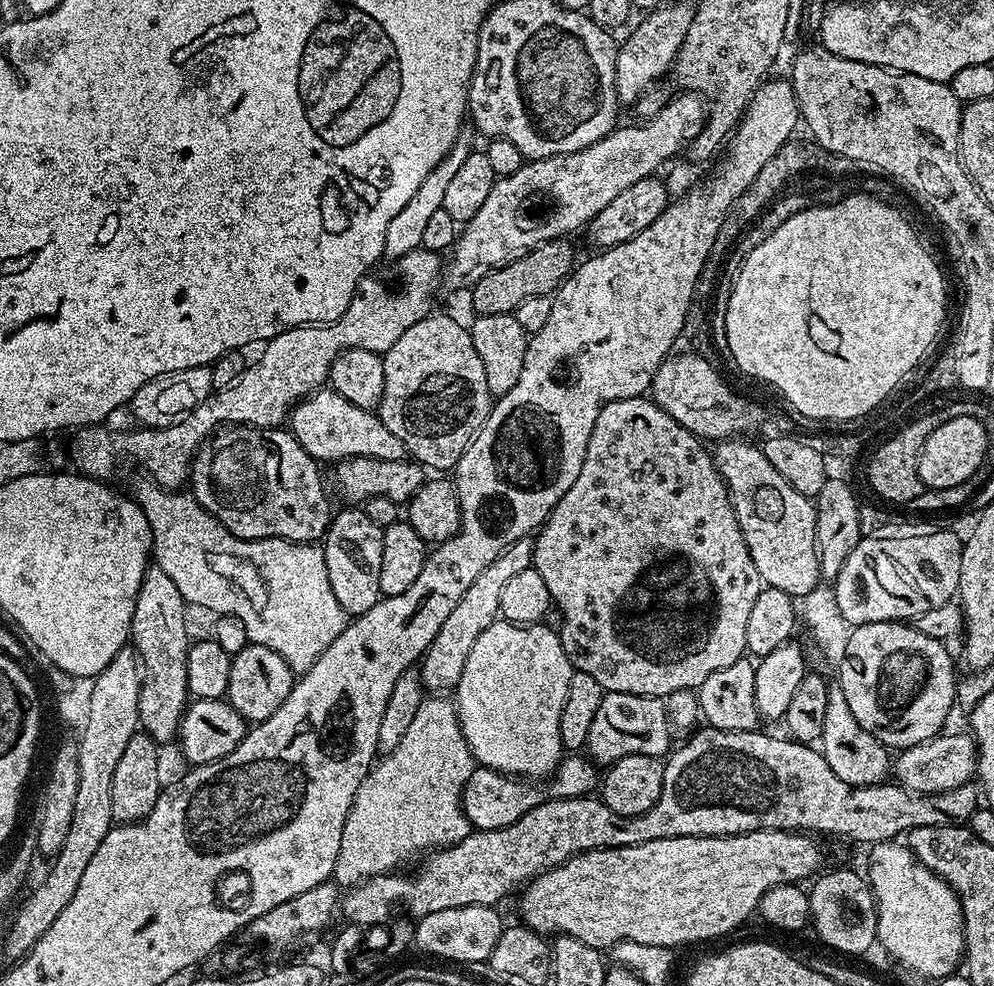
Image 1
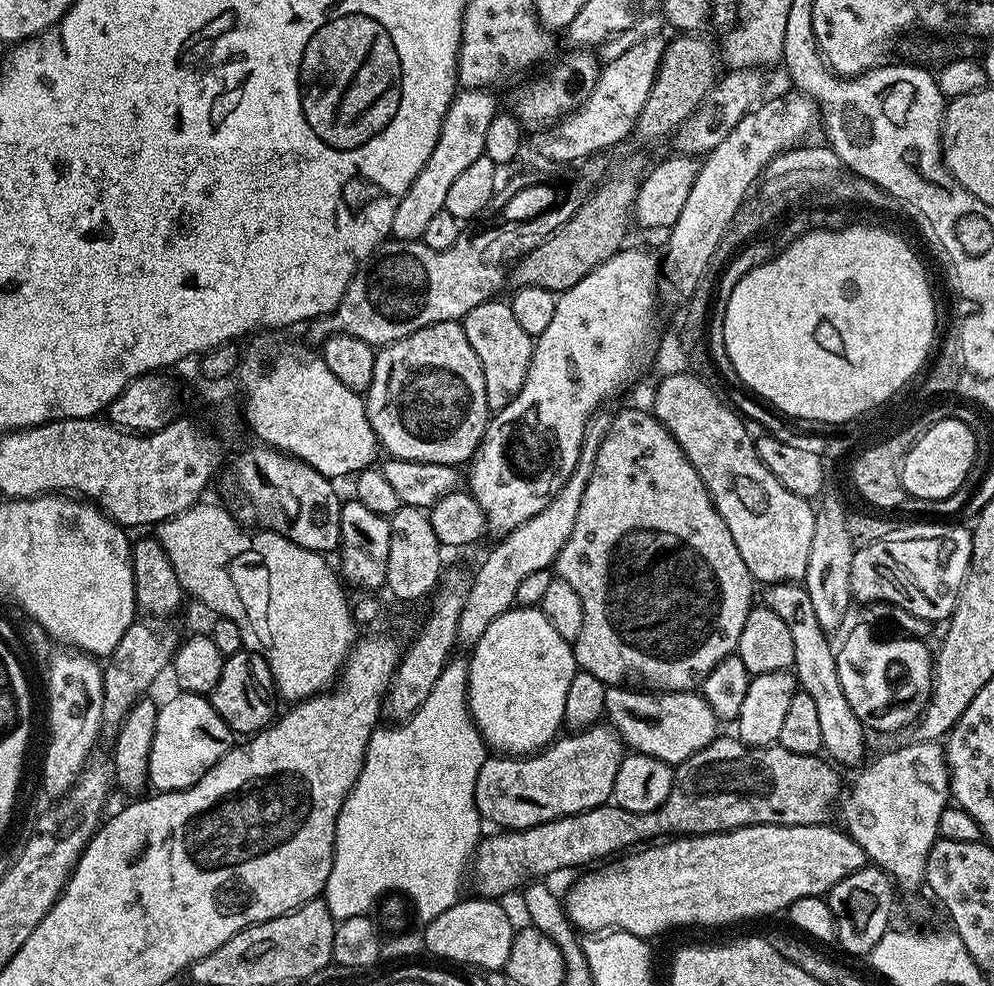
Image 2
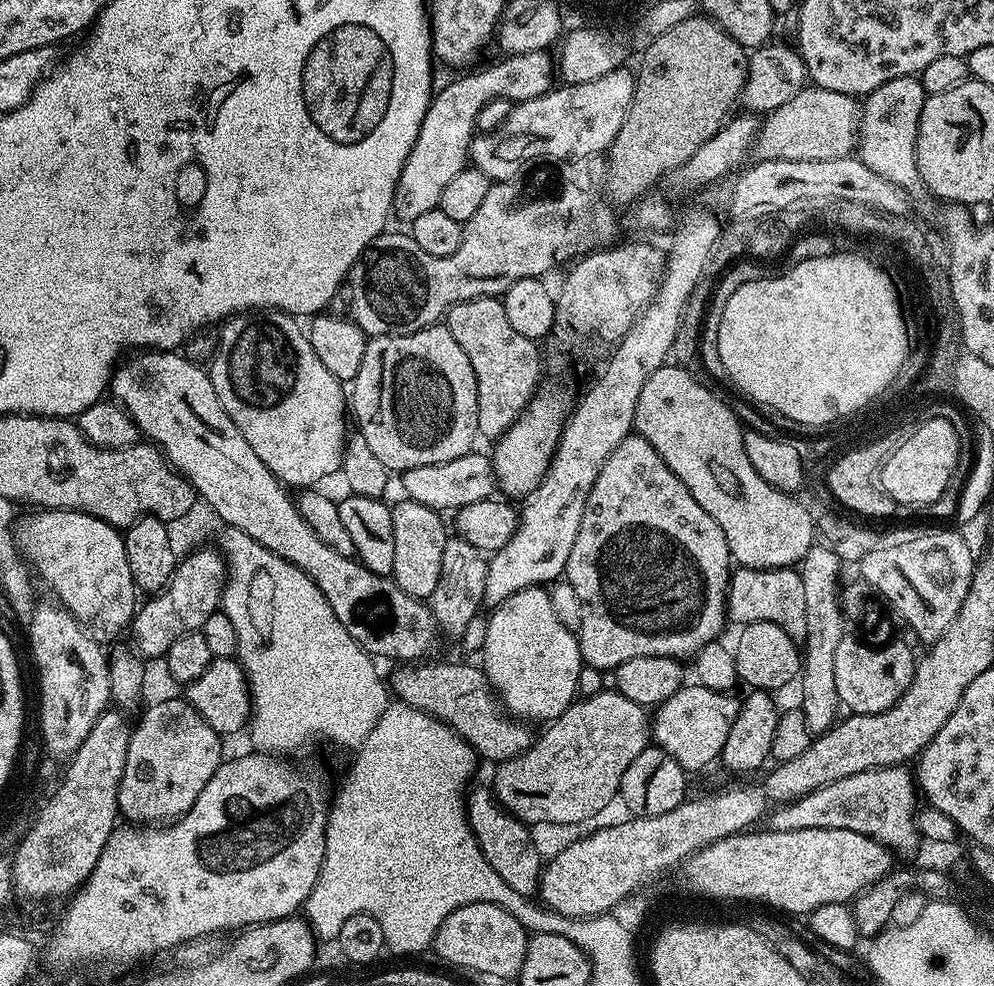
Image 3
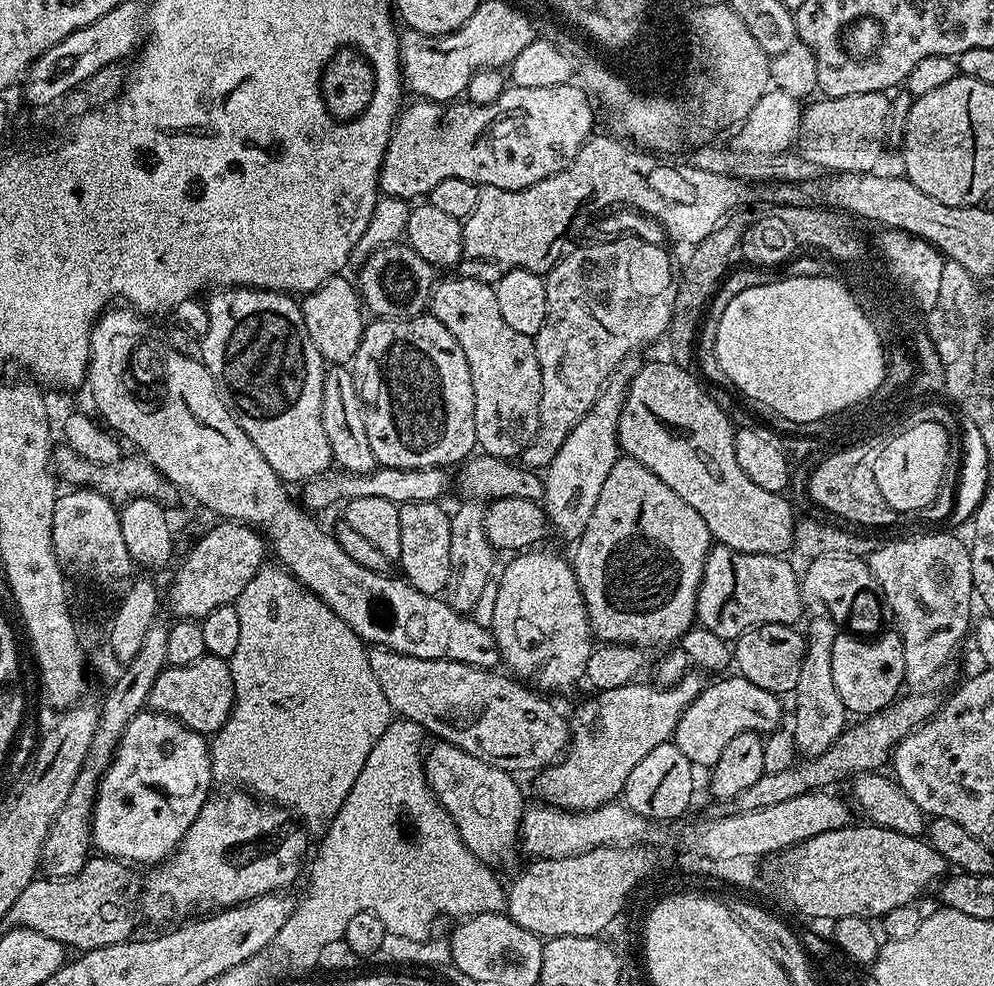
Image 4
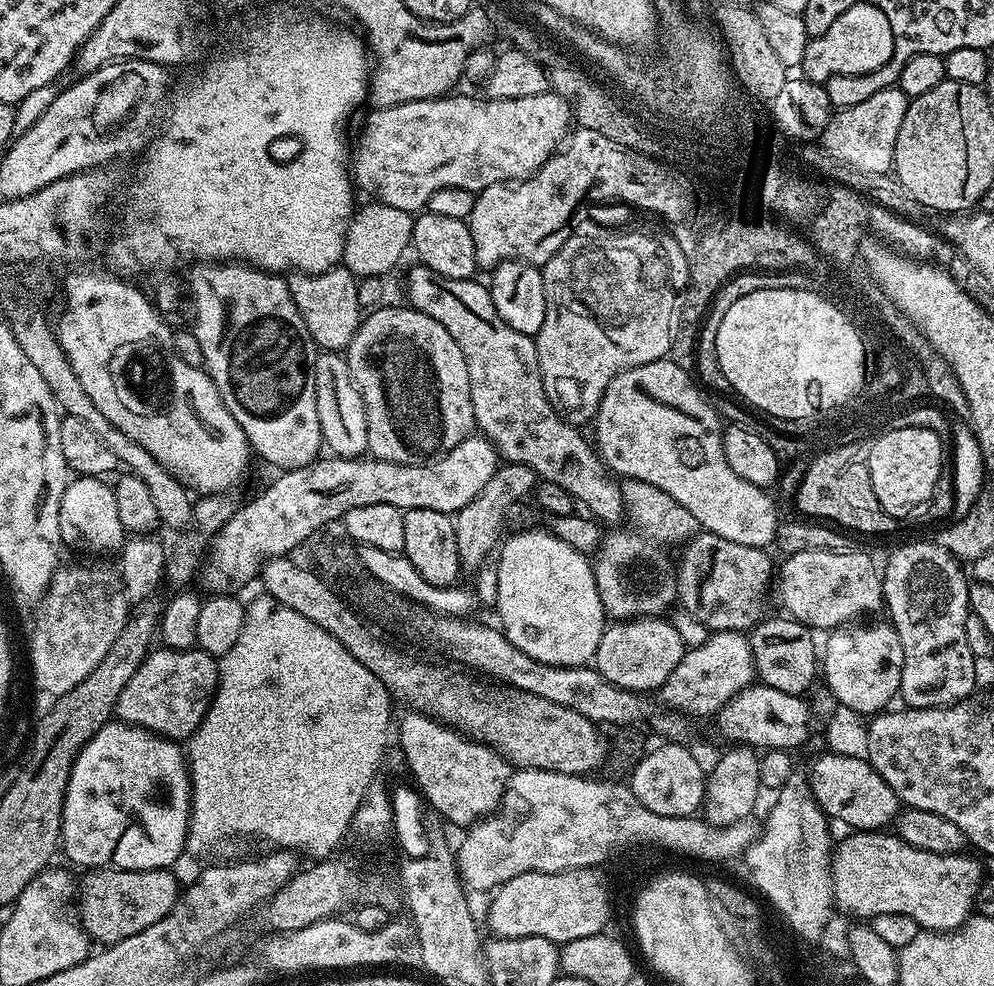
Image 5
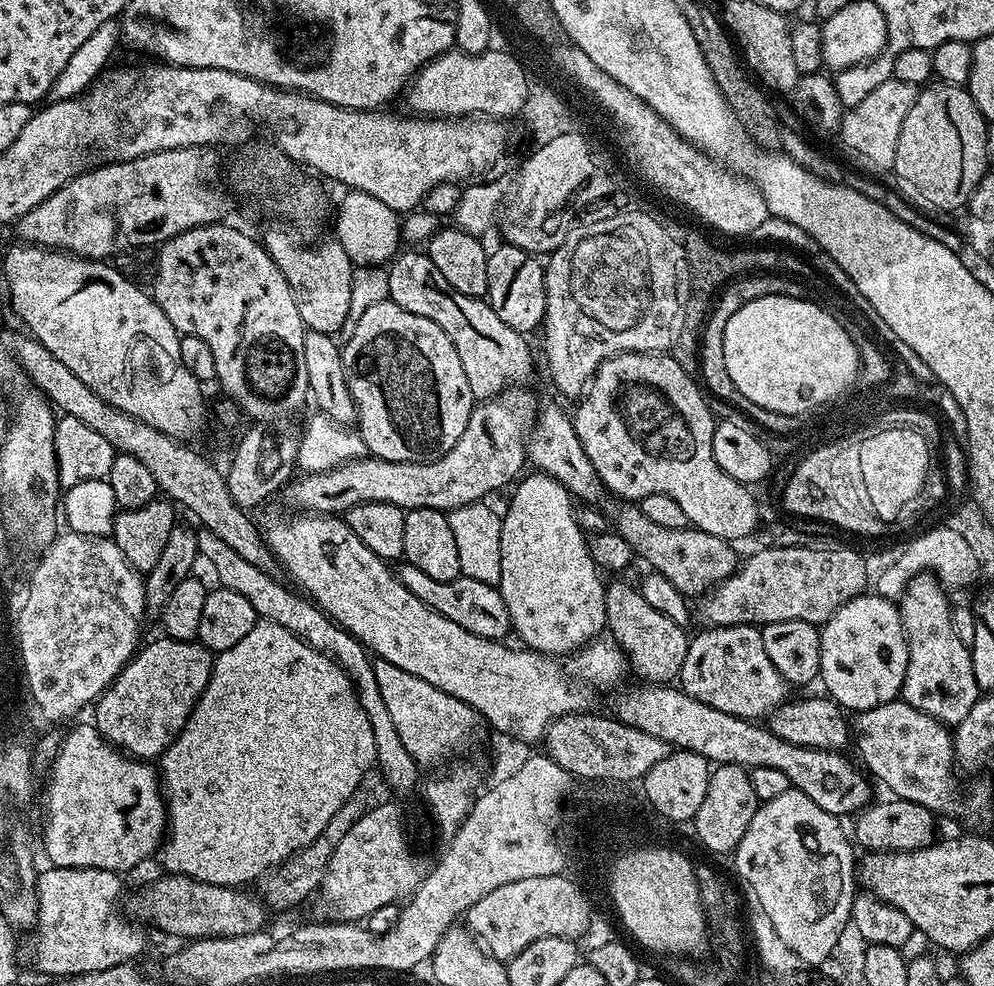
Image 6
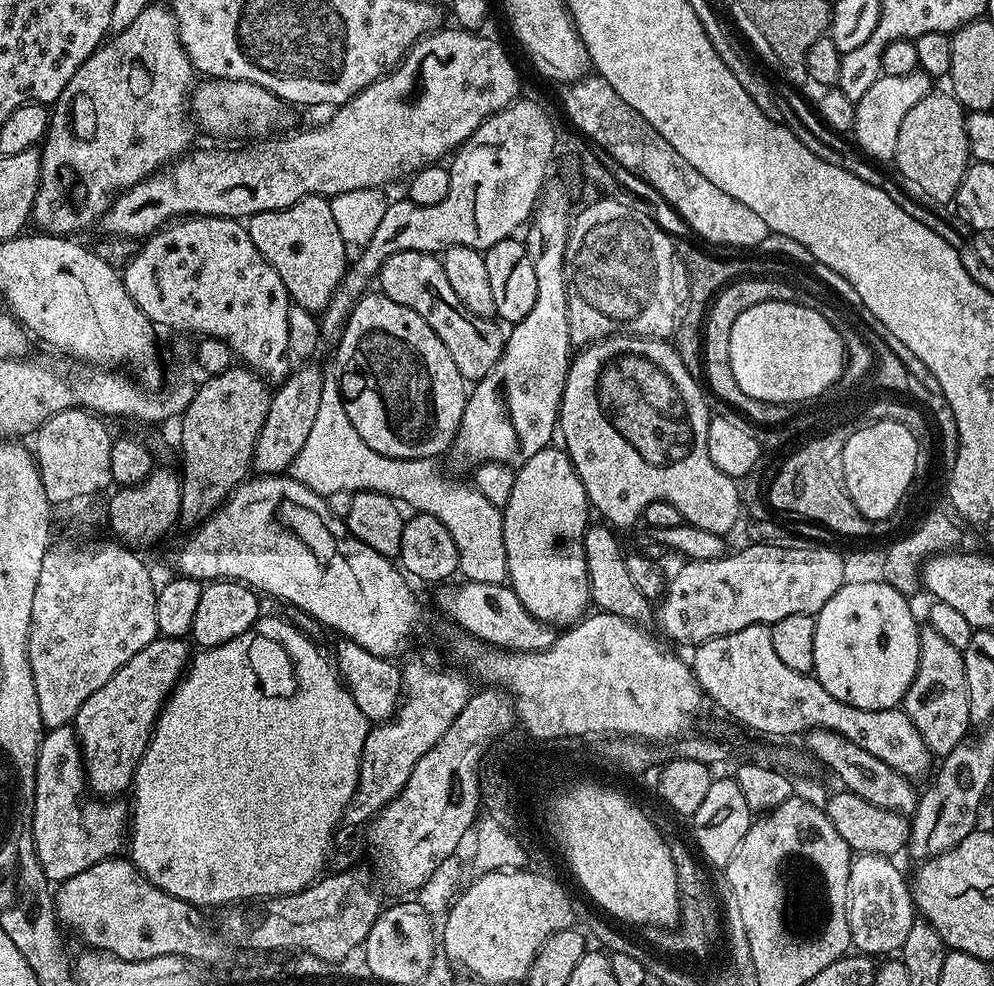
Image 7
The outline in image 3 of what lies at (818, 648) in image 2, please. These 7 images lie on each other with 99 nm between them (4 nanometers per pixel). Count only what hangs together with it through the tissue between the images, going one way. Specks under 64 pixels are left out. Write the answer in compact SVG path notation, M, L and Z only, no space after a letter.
M740 566L728 578L728 606L726 616L736 626L754 622L774 622L782 626L786 634L797 642L806 638L806 589L802 587L802 578L795 567L757 568Z

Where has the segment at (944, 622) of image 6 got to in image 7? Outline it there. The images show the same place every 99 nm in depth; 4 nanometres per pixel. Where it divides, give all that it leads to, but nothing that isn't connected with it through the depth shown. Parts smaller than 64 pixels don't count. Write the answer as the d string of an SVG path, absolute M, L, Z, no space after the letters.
M931 626L920 634L920 662L916 678L904 696L902 711L922 734L928 751L933 757L943 758L969 735L970 690L966 690L966 666L964 653L956 649Z

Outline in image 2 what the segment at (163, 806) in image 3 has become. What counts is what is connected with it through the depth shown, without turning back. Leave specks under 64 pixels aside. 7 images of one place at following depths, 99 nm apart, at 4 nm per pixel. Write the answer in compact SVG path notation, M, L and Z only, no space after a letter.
M177 691L176 696L161 703L156 710L156 725L154 726L154 742L150 746L148 759L148 782L156 792L177 792L183 788L194 786L206 770L214 767L234 746L234 734L226 722L222 722L222 714L214 710L211 699L198 692Z

